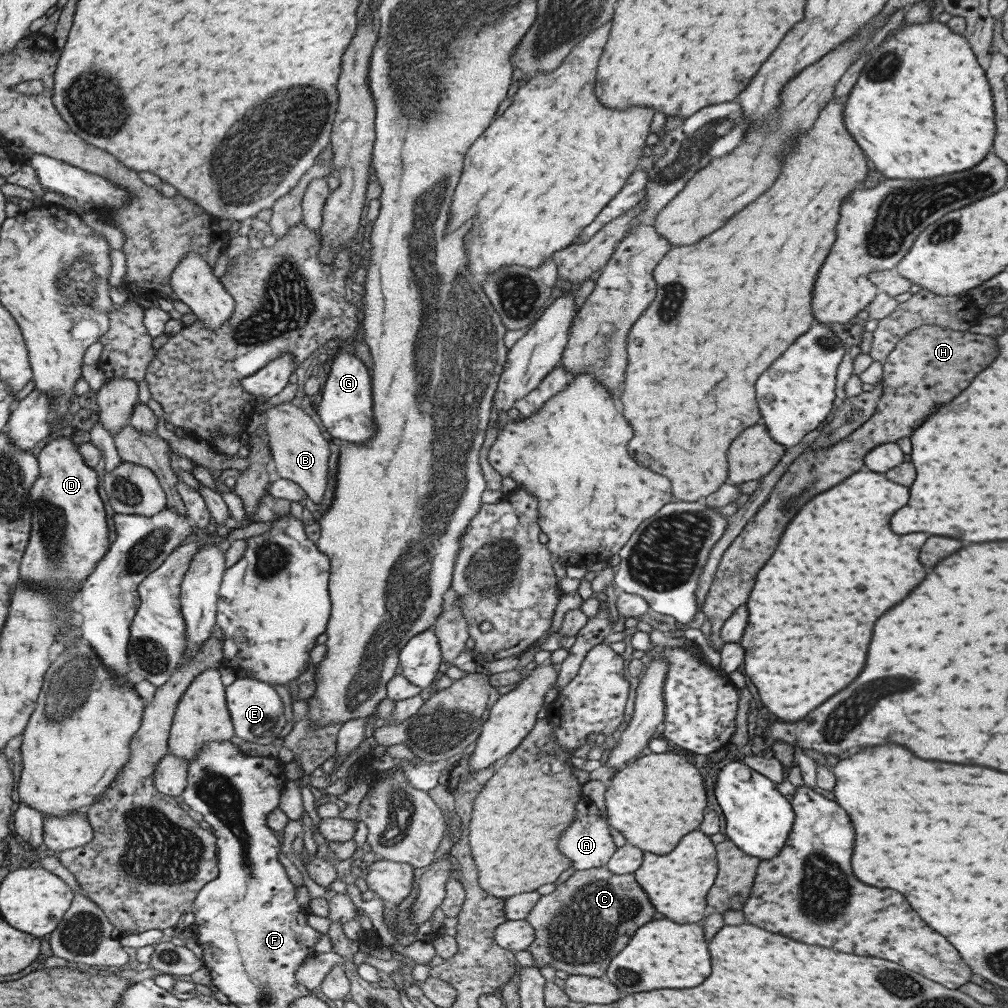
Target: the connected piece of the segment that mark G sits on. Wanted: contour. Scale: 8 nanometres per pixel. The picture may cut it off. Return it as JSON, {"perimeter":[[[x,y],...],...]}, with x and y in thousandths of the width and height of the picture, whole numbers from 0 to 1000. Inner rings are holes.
{"perimeter":[[[335,347],[331,355],[325,358],[325,369],[323,380],[321,380],[319,389],[319,399],[314,405],[315,412],[319,417],[319,421],[331,435],[336,435],[343,439],[362,439],[371,430],[371,398],[369,398],[369,376],[367,367],[352,352],[347,351],[343,347]]]}

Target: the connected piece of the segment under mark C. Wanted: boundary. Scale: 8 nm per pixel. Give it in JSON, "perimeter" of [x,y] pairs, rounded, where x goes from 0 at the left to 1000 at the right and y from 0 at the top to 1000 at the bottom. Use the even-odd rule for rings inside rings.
{"perimeter":[[[603,860],[570,864],[548,887],[537,889],[521,911],[530,922],[530,935],[523,940],[531,958],[548,958],[564,968],[595,970],[605,953],[629,925],[647,913],[650,903],[641,885],[633,878],[630,867],[607,867]]]}

